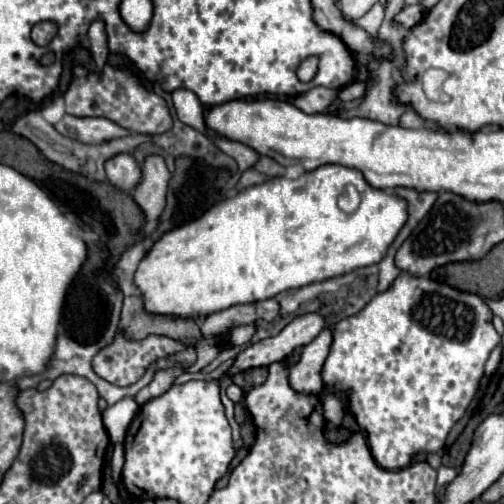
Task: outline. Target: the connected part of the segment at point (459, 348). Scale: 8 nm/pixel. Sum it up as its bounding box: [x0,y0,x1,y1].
[322,272,500,470]

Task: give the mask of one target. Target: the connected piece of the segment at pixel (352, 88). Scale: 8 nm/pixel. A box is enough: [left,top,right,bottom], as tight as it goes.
[339,81,365,101]

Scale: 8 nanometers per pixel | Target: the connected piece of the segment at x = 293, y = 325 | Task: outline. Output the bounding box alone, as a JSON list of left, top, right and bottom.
[228,312,326,374]

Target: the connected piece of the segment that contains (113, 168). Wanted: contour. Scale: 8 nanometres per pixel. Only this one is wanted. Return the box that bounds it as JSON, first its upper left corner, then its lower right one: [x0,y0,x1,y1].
[104,154,140,192]

